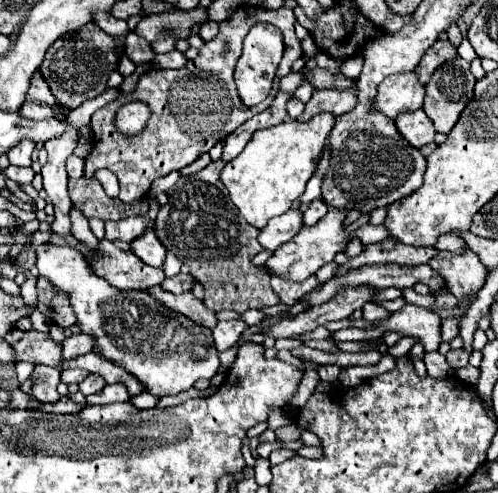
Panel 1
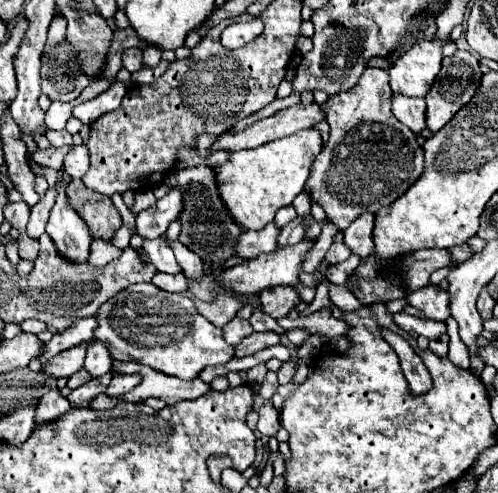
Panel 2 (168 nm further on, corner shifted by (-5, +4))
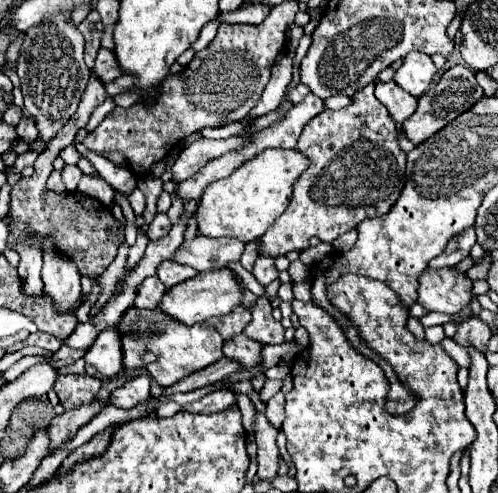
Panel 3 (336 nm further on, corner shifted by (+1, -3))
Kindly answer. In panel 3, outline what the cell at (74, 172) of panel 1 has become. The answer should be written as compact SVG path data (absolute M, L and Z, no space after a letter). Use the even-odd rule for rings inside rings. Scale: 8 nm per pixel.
M66 166L66 168L62 170L62 180L64 180L64 184L66 184L66 188L68 188L70 192L76 190L80 178L82 178L82 170L80 170L78 166Z

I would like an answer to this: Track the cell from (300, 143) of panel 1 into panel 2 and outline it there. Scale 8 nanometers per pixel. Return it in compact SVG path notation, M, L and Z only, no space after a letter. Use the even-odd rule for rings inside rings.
M302 129L288 137L264 143L256 149L242 149L230 155L230 159L218 169L216 181L220 183L220 195L228 205L232 217L244 225L244 229L262 229L280 207L292 205L294 197L304 189L310 177L310 167L316 155L322 151L322 137L318 129Z

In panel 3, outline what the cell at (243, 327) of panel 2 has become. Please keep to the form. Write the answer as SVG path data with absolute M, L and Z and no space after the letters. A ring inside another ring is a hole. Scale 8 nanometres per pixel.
M238 334L234 340L224 342L224 356L228 360L240 362L242 370L254 370L262 364L262 344L250 340L244 334Z

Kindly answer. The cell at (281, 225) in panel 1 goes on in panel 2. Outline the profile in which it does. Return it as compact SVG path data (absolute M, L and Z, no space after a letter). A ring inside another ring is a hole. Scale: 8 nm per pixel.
M272 221L260 231L244 231L240 235L240 245L236 247L236 255L244 259L258 257L260 253L272 253L278 247L280 227Z

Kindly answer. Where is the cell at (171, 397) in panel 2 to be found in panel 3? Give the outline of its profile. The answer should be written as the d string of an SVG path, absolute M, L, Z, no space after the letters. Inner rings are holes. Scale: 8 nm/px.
M214 390L210 394L206 394L202 400L186 404L184 410L192 412L192 414L212 414L212 412L222 412L226 408L236 406L236 396L230 390Z

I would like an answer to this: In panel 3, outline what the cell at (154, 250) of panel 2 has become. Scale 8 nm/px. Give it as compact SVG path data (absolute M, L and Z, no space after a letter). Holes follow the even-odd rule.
M164 260L160 266L158 266L158 278L162 280L162 284L166 288L172 288L174 284L180 284L182 280L188 280L196 274L194 268L190 266L182 266L182 264L174 264L170 260Z

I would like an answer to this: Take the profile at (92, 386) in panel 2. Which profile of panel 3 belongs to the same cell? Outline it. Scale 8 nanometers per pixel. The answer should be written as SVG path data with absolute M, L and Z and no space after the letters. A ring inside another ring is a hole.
M86 404L82 408L76 410L68 410L62 416L56 416L52 420L52 424L48 426L48 438L50 438L50 446L48 446L48 454L52 454L56 448L60 448L64 442L72 440L76 436L76 432L80 430L82 424L86 424L90 418L94 416L94 404Z

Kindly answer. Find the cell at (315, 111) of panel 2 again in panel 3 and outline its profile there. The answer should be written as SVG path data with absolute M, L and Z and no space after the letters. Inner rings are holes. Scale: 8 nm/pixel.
M228 138L228 140L196 140L190 146L186 146L180 156L176 158L176 162L172 164L170 172L172 172L172 182L180 184L182 180L188 180L190 176L194 176L208 160L212 160L214 156L222 156L224 152L230 150L238 150L248 142L248 138Z

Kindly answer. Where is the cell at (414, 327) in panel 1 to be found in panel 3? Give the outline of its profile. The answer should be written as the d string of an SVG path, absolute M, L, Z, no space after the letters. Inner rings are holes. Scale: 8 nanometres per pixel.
M426 268L418 280L418 302L428 312L458 314L472 300L472 280L456 268Z

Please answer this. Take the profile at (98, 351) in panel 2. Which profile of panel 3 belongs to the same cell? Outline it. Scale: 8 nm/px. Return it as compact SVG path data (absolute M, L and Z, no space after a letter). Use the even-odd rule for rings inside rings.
M118 326L104 328L86 352L84 360L96 366L102 376L116 376L122 370L122 334Z

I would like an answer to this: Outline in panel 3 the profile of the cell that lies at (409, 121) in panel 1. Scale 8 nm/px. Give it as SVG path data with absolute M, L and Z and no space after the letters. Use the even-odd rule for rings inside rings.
M376 80L376 98L388 108L390 116L396 124L402 124L406 118L410 118L416 110L416 98L410 96L406 90L402 90L396 82L380 82Z

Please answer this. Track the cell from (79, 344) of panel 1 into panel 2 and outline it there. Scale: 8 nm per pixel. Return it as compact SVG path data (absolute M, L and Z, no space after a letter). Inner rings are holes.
M84 341L84 343L72 347L64 353L58 353L58 357L52 359L52 365L48 365L48 369L44 369L42 373L50 375L50 377L70 377L70 375L74 375L84 365L88 345L90 345L90 341Z

